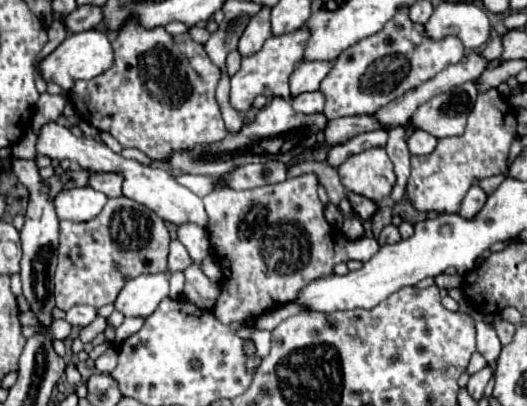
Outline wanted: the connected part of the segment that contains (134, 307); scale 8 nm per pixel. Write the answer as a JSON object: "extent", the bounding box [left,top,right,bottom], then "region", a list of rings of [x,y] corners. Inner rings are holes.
{"extent":[114,273,168,317],"region":[[[168,273],[140,275],[130,279],[114,301],[116,311],[124,317],[148,317],[168,295]]]}

